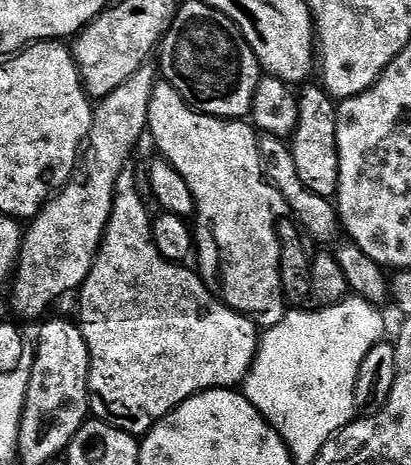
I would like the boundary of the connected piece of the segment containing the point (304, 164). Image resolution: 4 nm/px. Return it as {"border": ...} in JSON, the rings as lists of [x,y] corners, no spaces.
{"border":[[[320,85],[299,90],[299,122],[291,136],[295,169],[303,184],[319,196],[336,199],[339,188],[339,148],[337,147],[337,106]]]}

